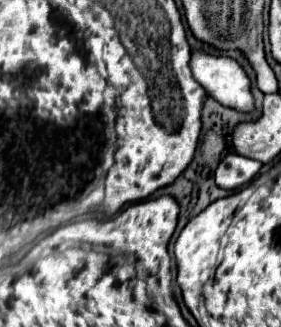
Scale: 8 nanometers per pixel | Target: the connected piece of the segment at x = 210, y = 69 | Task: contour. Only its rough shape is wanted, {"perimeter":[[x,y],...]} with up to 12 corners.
{"perimeter":[[192,51],[192,77],[238,113],[254,111],[250,79],[230,57]]}

